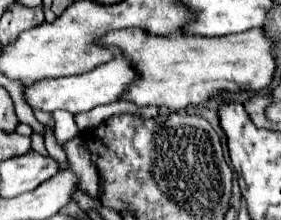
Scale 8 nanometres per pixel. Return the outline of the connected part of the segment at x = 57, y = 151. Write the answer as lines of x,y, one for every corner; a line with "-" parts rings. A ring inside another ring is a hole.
45,128
43,138
49,155
56,158
56,160
60,160
60,162
66,162
66,153
62,147
57,144
54,131
51,128

